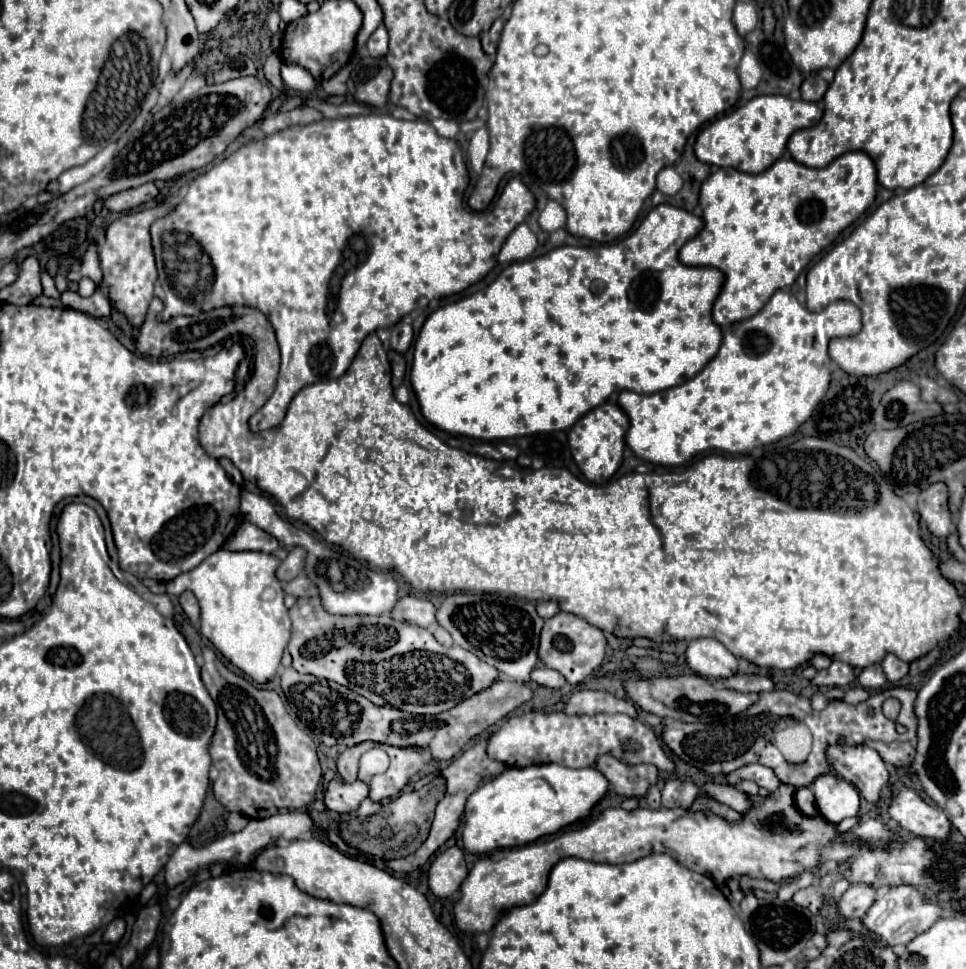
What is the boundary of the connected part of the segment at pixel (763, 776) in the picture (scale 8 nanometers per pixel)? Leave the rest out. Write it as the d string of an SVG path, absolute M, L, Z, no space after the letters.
M758 763L744 765L744 767L740 767L740 769L724 775L724 779L726 779L728 785L738 785L740 781L750 779L750 781L758 783L760 787L766 787L770 793L776 791L776 787L782 785L780 779L776 779L776 773L770 767L764 767L764 765L758 765Z

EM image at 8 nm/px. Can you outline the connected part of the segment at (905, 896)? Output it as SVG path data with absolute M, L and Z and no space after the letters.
M908 885L882 889L870 909L872 911L868 911L866 917L862 919L864 927L870 933L884 939L888 945L900 945L900 943L908 945L916 935L928 931L928 927L932 927L932 923L936 923L942 917L942 907L936 901L924 899L924 893L918 887L908 887Z

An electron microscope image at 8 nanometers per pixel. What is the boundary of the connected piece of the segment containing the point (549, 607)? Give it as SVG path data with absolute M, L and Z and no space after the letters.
M542 601L542 603L536 605L536 611L538 611L540 617L548 619L548 617L552 617L552 615L558 613L558 605L554 601Z

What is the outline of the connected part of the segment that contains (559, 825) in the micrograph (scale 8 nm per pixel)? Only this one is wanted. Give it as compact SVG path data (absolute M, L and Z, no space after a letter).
M556 763L530 765L524 769L506 769L502 775L480 785L466 803L464 849L476 855L498 847L520 847L534 843L544 835L584 821L608 793L608 779L596 767L570 769Z

